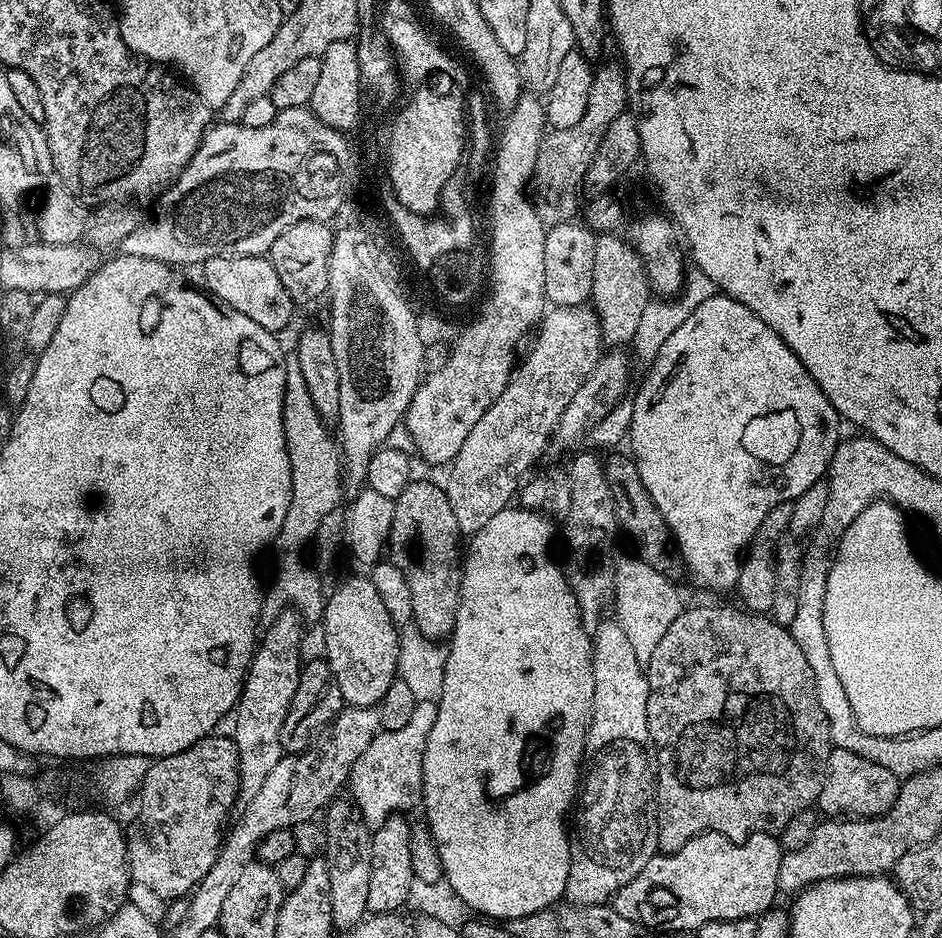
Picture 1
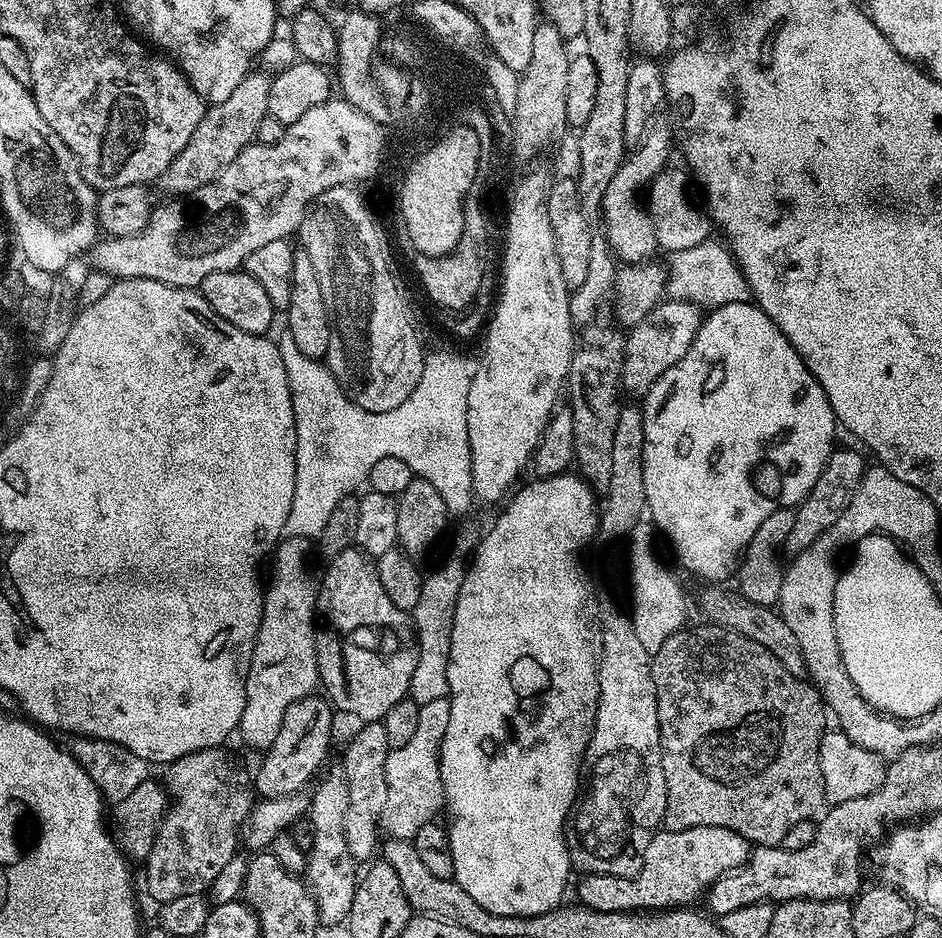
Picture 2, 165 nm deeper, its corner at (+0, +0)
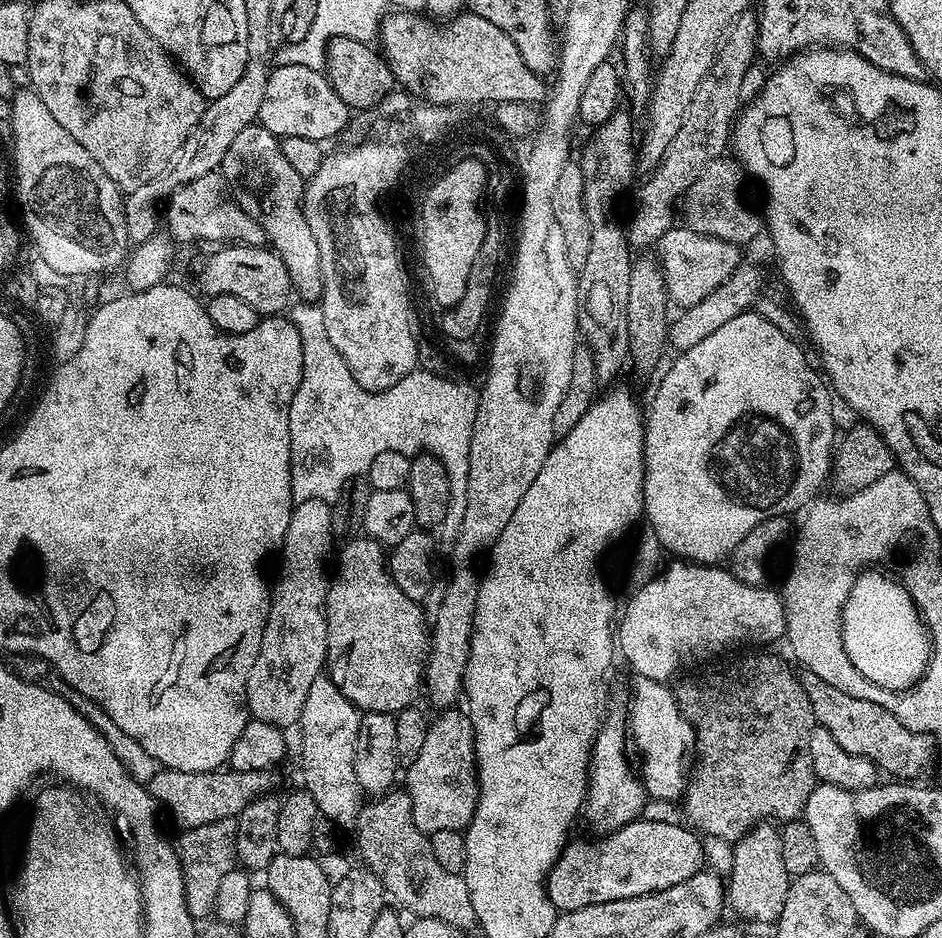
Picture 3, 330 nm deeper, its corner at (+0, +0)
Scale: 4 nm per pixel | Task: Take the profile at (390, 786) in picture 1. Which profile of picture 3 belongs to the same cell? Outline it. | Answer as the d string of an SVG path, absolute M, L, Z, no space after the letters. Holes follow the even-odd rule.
M453 706L441 711L437 720L433 719L428 726L426 743L414 758L412 764L407 765L408 785L406 791L412 803L414 814L414 826L425 834L431 834L438 830L463 830L468 827L472 815L476 809L476 803L480 797L480 784L476 780L476 735L474 726L470 722L467 711Z

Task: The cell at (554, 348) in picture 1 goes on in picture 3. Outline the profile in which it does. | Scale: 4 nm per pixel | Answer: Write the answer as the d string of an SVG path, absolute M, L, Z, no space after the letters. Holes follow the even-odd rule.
M673 226L670 230L666 230L666 234L662 234L658 241L659 248L658 259L660 267L664 269L664 285L668 287L668 299L675 307L677 304L677 309L680 310L694 306L702 298L706 298L706 294L714 294L714 290L718 290L718 286L722 286L722 282L726 282L726 278L733 276L742 264L741 249L737 245L722 242L713 236L704 236L687 226L681 226L681 228Z

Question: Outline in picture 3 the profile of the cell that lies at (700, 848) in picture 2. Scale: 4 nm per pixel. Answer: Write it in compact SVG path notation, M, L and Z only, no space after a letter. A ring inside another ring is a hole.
M637 818L622 826L617 832L607 833L603 838L569 839L560 852L560 857L548 872L548 897L557 913L582 910L582 906L598 906L598 902L634 898L642 894L666 890L670 886L678 886L678 882L686 882L686 878L690 878L705 867L706 857L704 840L691 827L683 828L682 824Z

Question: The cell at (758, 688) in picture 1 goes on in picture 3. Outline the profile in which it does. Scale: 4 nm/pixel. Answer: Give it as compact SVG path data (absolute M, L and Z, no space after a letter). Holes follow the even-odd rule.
M744 656L741 660L734 661L729 668L722 669L721 672L704 672L701 676L688 676L680 685L675 685L674 691L681 712L696 731L694 767L691 769L688 787L684 789L682 797L683 815L685 812L692 819L690 824L693 829L701 833L708 832L704 834L717 840L735 842L758 824L768 821L787 822L803 817L806 802L818 783L814 774L814 762L810 762L810 734L818 725L814 718L814 710L810 710L810 698L806 698L806 690L802 690L800 677L795 671L792 673L776 656Z

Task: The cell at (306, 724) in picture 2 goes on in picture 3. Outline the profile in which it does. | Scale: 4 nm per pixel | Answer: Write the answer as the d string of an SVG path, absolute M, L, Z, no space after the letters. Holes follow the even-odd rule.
M161 767L147 782L150 794L160 804L161 809L177 824L177 829L206 826L215 820L231 820L238 817L260 796L267 796L276 784L276 772L236 772L217 770L215 772L191 772Z

